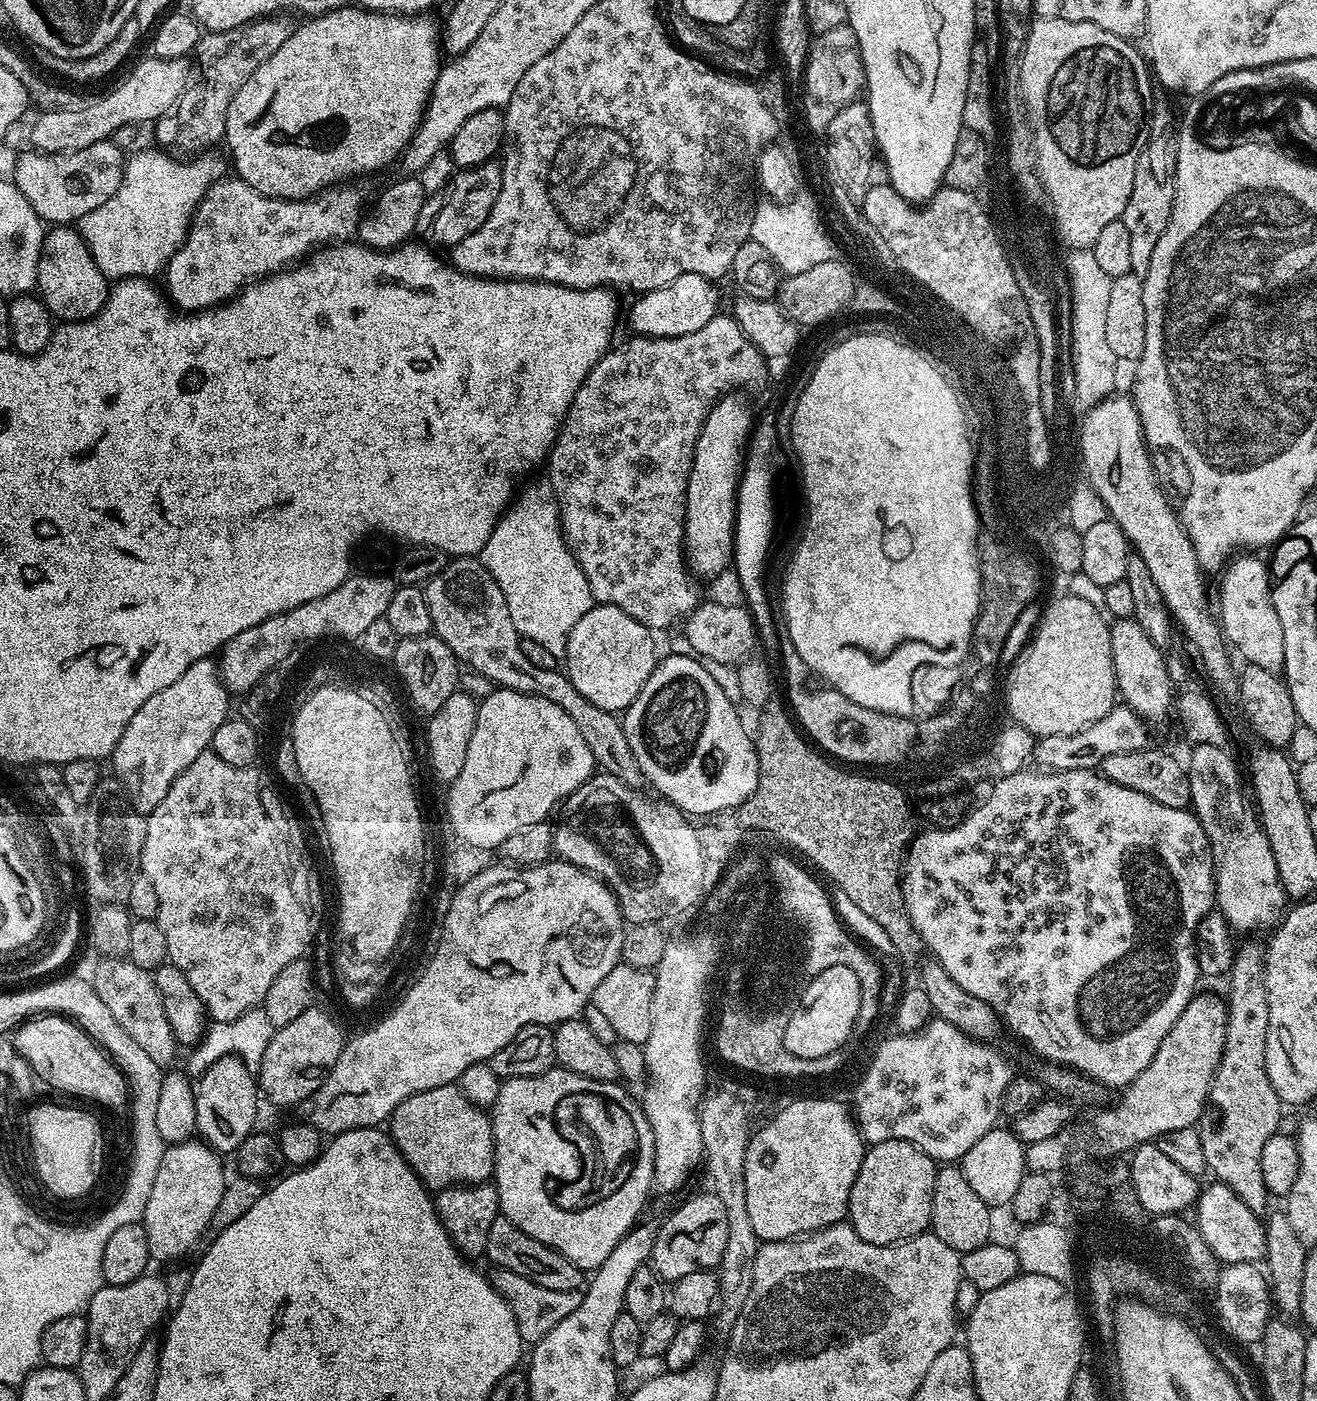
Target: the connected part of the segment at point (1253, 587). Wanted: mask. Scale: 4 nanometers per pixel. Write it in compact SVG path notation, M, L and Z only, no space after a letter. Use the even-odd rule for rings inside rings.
M1236 554L1229 559L1219 577L1221 580L1218 619L1224 629L1225 641L1235 651L1236 648L1240 651L1244 662L1280 674L1284 670L1282 622L1278 622L1278 610L1274 610L1273 581L1270 579L1269 565L1265 561L1263 564L1256 556L1259 555Z

